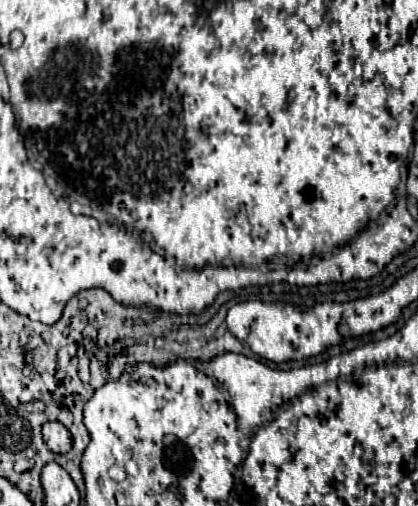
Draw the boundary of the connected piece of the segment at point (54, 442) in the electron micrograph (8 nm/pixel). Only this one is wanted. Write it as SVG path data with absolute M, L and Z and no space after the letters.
M58 421L46 423L42 427L42 437L44 437L44 443L48 445L48 449L58 453L58 455L68 453L70 447L72 447L72 439L70 439L68 429L62 423L58 423Z

